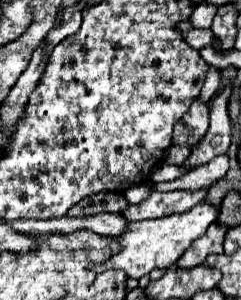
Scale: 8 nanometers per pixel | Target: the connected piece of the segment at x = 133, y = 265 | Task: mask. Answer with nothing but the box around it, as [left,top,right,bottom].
[94,203,218,279]

